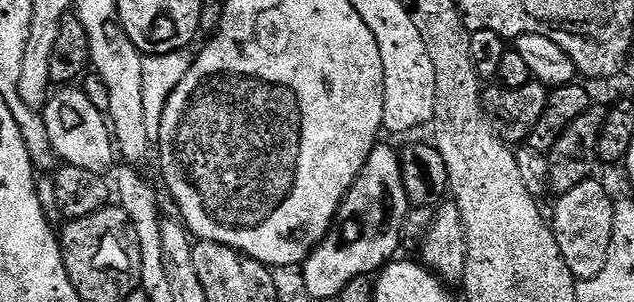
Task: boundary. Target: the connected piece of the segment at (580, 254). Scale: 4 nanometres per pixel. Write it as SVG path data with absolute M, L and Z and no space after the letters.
M593 177L577 184L571 191L560 194L554 203L551 228L564 262L576 280L589 281L603 269L609 252L614 211L614 202L611 203L602 185Z

